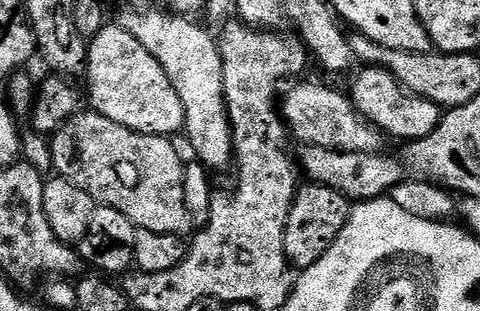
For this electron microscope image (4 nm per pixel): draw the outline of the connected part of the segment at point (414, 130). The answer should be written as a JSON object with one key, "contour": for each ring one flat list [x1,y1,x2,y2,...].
{"contour":[[366,66,360,71,351,90,353,105,386,136,403,139,402,141,417,140,426,138,438,126,441,118,440,106,404,89,385,69]]}

